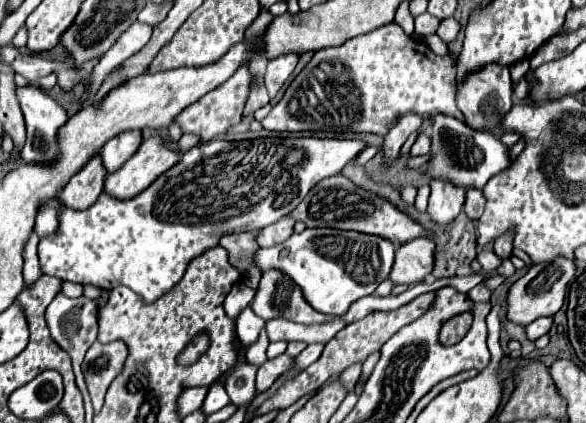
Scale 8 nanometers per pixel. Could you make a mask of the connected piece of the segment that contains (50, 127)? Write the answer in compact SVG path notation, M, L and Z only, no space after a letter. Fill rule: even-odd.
M27 86L27 88L17 88L17 98L25 116L25 128L27 128L27 138L21 148L21 160L31 162L31 164L49 164L53 156L57 156L57 132L61 124L67 120L67 112L63 106L59 106L49 94L39 90L37 86Z

